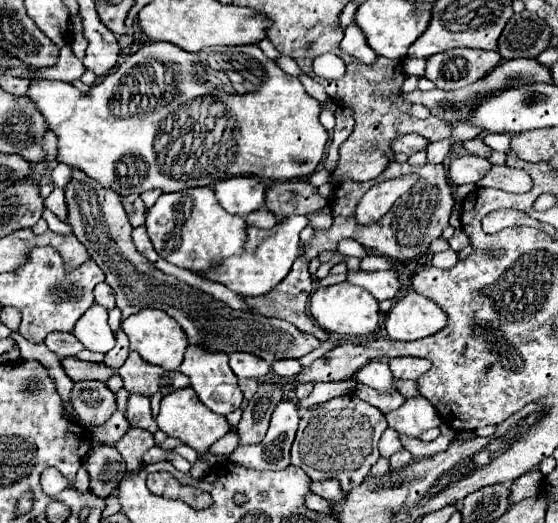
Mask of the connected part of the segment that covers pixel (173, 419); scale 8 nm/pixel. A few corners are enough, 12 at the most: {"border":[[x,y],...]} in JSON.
{"border":[[193,388],[163,396],[157,426],[197,450],[203,478],[209,446],[229,432]]}

